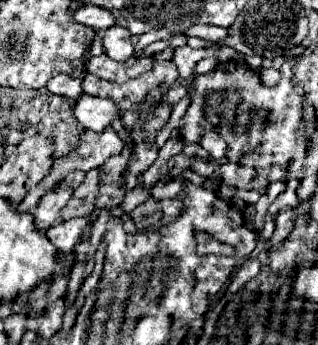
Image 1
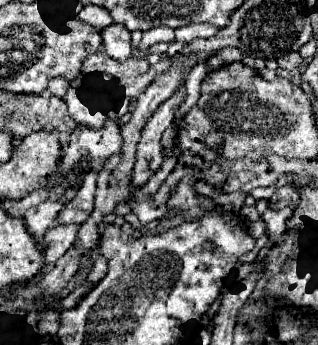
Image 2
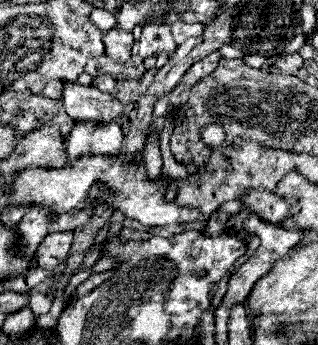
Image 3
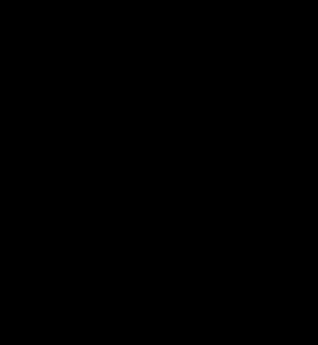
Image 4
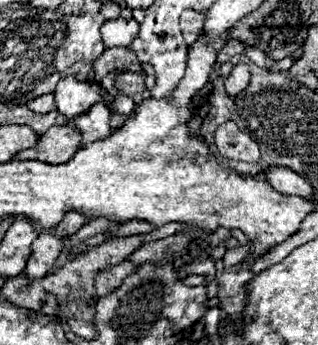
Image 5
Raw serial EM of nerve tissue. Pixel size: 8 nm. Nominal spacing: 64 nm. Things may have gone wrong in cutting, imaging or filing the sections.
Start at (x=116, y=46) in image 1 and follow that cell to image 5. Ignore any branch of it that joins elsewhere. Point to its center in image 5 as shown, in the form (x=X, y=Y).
(x=114, y=33)

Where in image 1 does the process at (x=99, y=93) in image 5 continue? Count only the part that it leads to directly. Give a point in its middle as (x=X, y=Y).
(x=96, y=114)

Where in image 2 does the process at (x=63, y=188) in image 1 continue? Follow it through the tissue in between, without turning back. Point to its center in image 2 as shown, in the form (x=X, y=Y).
(x=39, y=219)

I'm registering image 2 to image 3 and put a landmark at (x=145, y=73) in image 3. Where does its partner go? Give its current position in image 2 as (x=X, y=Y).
(x=145, y=70)

